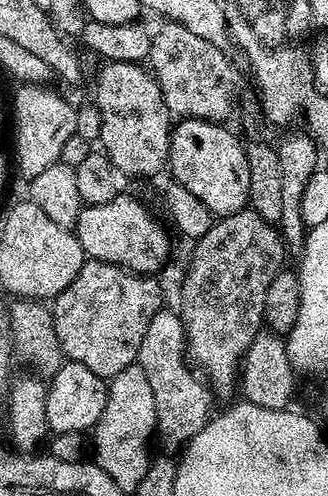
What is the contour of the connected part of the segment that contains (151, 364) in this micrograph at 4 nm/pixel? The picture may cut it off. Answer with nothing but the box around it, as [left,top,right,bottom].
[137,311,216,449]

